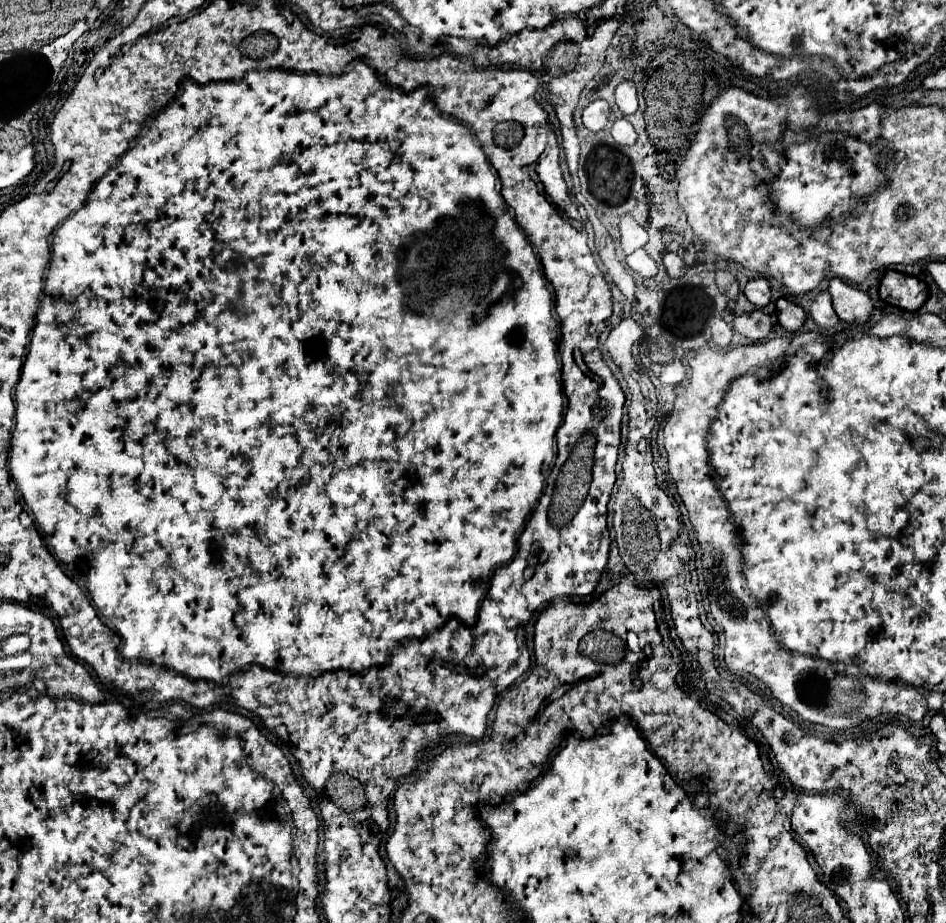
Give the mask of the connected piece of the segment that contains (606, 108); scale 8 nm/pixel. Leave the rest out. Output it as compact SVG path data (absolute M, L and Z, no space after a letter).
M592 101L582 113L582 123L590 131L602 131L608 123L608 117L610 117L610 105L606 101Z

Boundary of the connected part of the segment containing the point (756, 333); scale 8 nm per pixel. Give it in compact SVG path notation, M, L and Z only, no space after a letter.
M754 309L752 313L744 313L734 319L734 331L742 333L750 341L762 341L772 331L772 321L768 315L764 315L760 309Z

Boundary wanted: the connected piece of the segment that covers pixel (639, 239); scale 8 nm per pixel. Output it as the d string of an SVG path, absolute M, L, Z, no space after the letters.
M624 217L620 221L620 241L622 241L622 249L624 249L624 255L630 255L634 253L636 249L644 247L646 241L648 241L648 235L644 231L644 227L640 227L632 217Z

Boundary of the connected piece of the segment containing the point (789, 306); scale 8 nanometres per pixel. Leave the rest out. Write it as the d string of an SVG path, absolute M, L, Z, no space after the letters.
M788 299L776 301L776 315L778 315L778 323L790 333L798 331L806 319L806 313L802 311L802 307L798 307L796 303L792 303Z

